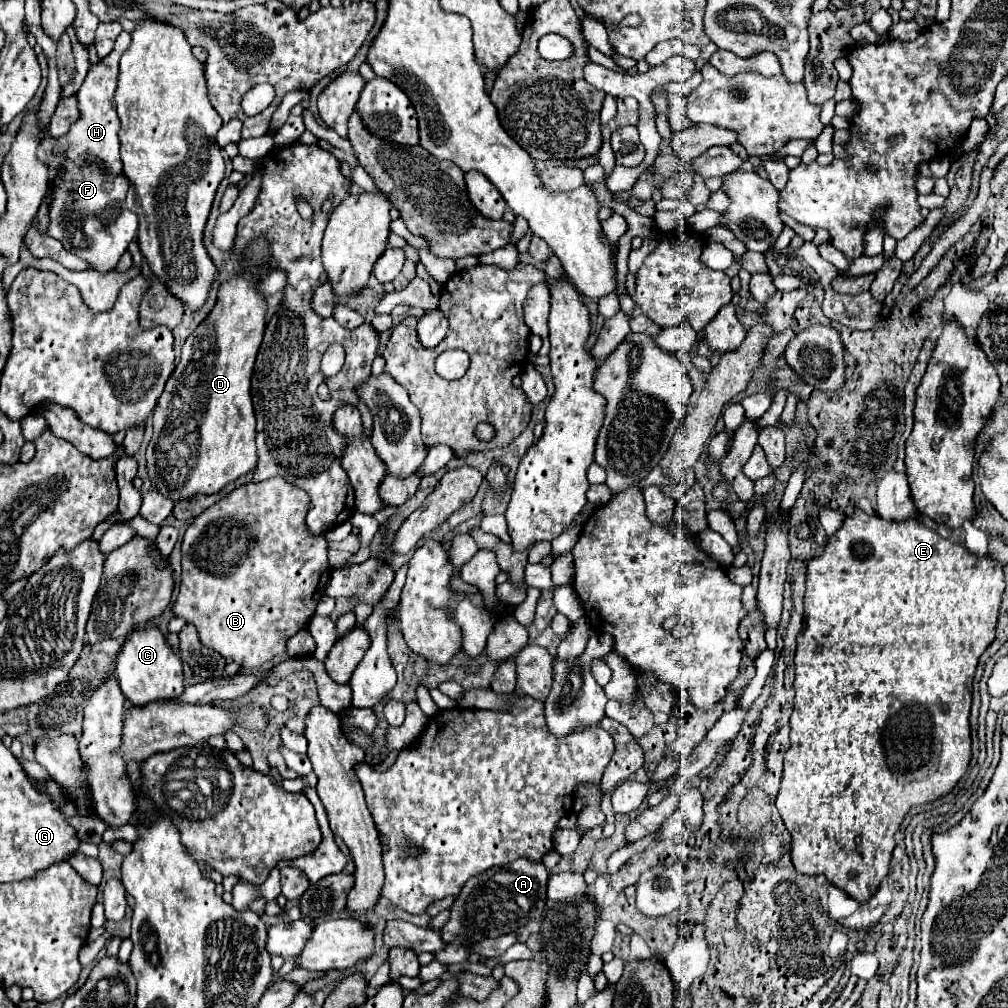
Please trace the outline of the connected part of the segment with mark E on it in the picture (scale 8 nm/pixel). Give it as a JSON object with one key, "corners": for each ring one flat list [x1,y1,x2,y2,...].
{"corners":[[860,508,854,510,842,524,842,528,828,538,822,556,812,558,808,564,806,594,804,594,804,628,798,636,796,648,796,680,794,680,794,712,790,718,790,748,784,754,782,784,776,796,776,808,784,820,788,834,792,836,792,862,794,868,810,876,826,876,826,880,850,898,866,902,876,894,880,882,890,872,892,850,896,846,894,834,900,830,904,816,914,808,938,800,952,792,956,782,964,776,970,762,970,704,972,704,972,680,976,674,978,658,994,640,996,616,1004,592,1004,572,994,560,972,556,962,544,940,538,934,530,920,522,886,522,874,514,866,514]]}

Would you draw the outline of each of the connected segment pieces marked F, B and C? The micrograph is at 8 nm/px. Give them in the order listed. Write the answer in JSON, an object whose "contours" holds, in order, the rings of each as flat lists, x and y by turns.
{"contours":[[[66,162,66,170,62,170,56,178,56,188,52,190,52,204,50,204,50,228,48,236,64,242,64,248,68,248,74,256,86,260,90,270,106,274,116,270,118,260,122,254,128,250,128,244,136,236,138,228,138,218,134,212,130,212,124,204,128,190,128,180,124,176,106,176,96,164,84,164,84,166,74,166,72,162]],[[274,476,234,488,188,526,182,542,182,582,174,616,194,624,200,642,220,652,226,662,260,668,264,662,282,654,286,640,300,632,306,620,314,616,330,578,330,564,324,536,312,536,304,524,308,504,310,498,304,490]],[[140,628,130,632,116,660,116,680,122,694,134,706,146,706,152,700,174,700,184,692,182,662,176,654,172,654,172,648,156,628]]]}

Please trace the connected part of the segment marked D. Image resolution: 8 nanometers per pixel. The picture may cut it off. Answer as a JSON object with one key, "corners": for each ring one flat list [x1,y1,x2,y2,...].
{"corners":[[242,274,236,280,230,280,230,282,226,282,226,284,220,286,216,306,212,308,212,312,208,314,208,318,194,330,194,334,190,334,188,340,184,342,180,364,176,366,176,370,168,378,166,388,164,388,160,400,158,400,156,408,154,408,154,416,152,416,152,438,150,438,148,448,146,448,146,468,148,468,150,482,166,498,172,498,174,502,178,502,178,500,184,500,184,498,192,498,192,494,218,494,226,484,234,482,236,478,240,478,242,474,250,472,256,466,256,444,254,444,256,420,254,420,254,408,252,408,252,398,250,398,250,378,252,378,254,360,256,360,256,354,258,354,258,348,260,348,262,336,264,336,264,326,266,326,264,316,266,316,266,300,256,290,256,278,246,278]]}

